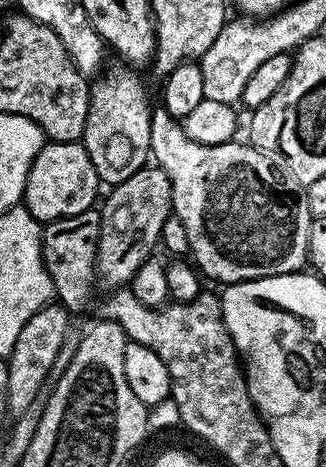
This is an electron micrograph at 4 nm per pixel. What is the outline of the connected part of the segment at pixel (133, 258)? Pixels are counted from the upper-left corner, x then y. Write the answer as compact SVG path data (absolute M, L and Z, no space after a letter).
M147 165L132 176L115 184L109 191L101 217L100 237L97 241L97 284L107 291L127 286L140 265L151 258L152 249L157 248L163 231L164 221L172 213L171 181L165 171L157 165Z

